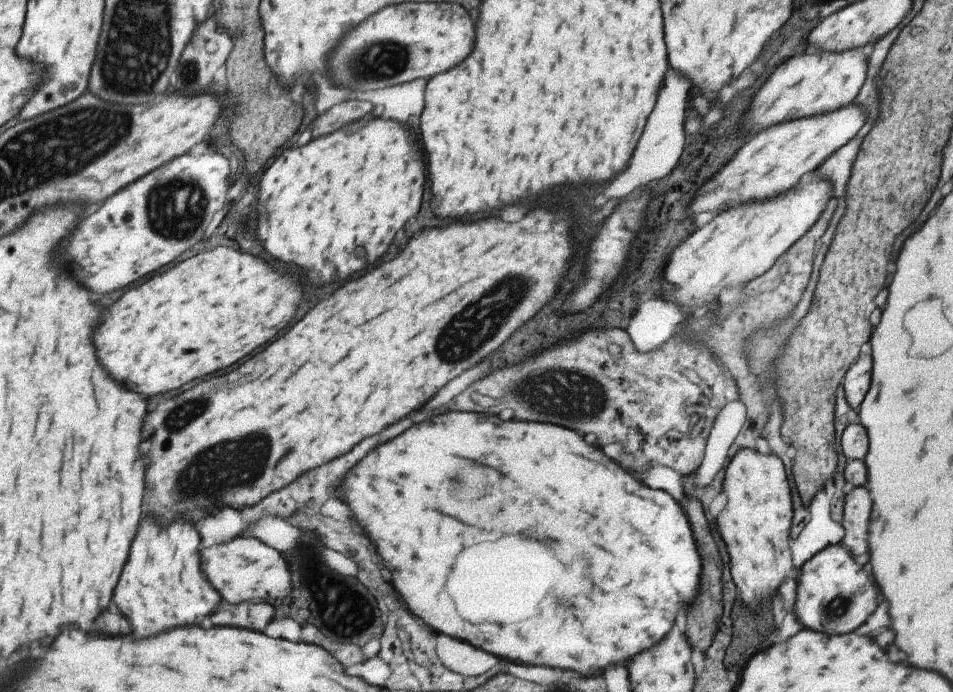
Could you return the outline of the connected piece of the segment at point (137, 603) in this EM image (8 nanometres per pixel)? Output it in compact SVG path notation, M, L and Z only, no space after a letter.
M184 515L168 526L156 524L152 516L146 516L140 522L130 546L128 562L114 588L114 604L128 616L136 638L154 636L174 626L200 624L204 616L216 610L220 594L206 582L201 567L200 543L198 529Z

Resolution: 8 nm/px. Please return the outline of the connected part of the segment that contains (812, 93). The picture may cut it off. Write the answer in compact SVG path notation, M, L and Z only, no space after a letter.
M852 49L843 53L816 51L815 54L809 54L805 52L800 58L790 58L782 66L778 66L774 74L768 78L768 82L756 92L748 112L744 114L744 124L742 124L744 135L758 134L766 131L767 128L788 121L826 115L851 105L858 96L867 75L867 59L860 55L858 50L860 49Z

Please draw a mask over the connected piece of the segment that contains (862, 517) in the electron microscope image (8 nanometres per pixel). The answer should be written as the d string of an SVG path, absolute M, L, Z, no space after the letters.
M854 487L845 494L841 520L845 533L840 544L854 557L856 554L866 554L868 550L870 510L872 500L867 487Z

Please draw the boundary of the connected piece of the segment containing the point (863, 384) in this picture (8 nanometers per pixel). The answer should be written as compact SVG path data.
M860 353L855 363L848 368L848 372L841 382L845 390L845 399L854 410L860 408L870 386L872 370L872 358L870 356Z

